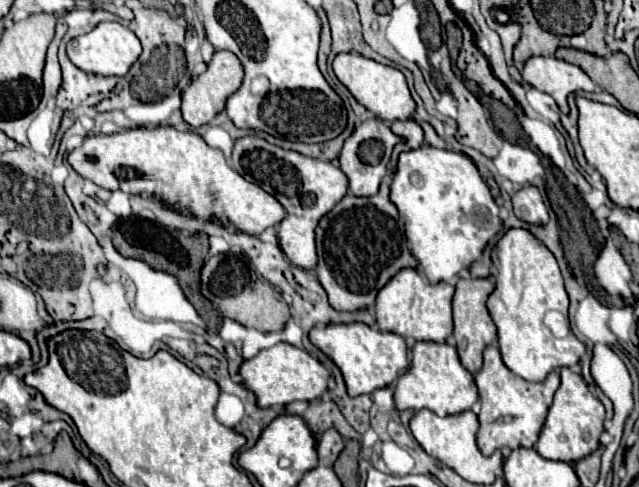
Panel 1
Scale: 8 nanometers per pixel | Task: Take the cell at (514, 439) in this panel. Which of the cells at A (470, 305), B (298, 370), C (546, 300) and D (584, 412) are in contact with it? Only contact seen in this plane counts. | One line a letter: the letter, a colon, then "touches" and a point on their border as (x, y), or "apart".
A: touches (482, 356)
B: apart
C: touches (515, 372)
D: touches (549, 407)

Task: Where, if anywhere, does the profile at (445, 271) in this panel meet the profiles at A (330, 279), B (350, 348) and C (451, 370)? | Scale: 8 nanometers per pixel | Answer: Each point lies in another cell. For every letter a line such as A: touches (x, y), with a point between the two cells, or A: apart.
A: touches (403, 223)
B: apart
C: apart

